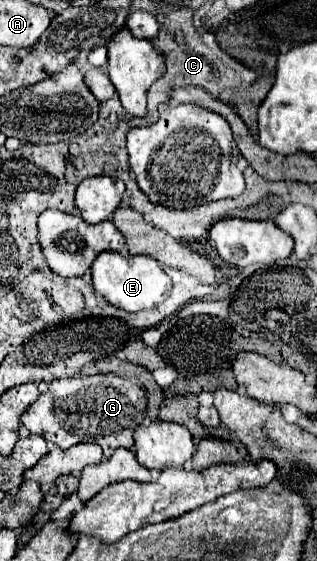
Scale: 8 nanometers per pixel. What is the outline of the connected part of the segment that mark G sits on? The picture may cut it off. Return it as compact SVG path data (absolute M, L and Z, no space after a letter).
M94 374L94 376L72 376L64 380L54 380L44 394L38 396L38 400L22 414L22 424L30 430L30 434L38 434L46 438L48 442L54 442L60 448L70 448L80 442L94 442L102 446L104 456L108 458L116 448L132 448L134 444L134 430L142 424L144 414L142 408L146 408L146 392L116 374Z

